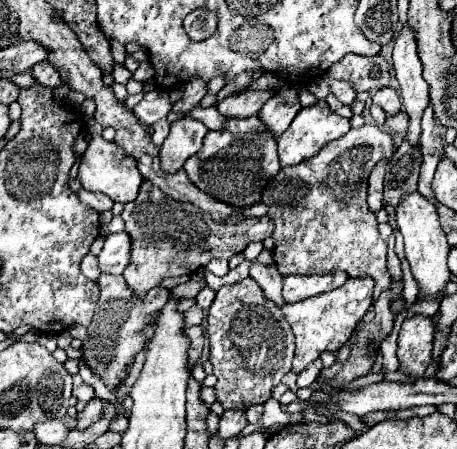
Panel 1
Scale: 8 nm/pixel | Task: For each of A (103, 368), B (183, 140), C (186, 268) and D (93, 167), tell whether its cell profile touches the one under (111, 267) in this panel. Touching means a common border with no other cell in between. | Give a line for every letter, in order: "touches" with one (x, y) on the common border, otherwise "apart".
A: touches (112, 274)
B: apart
C: touches (130, 250)
D: apart

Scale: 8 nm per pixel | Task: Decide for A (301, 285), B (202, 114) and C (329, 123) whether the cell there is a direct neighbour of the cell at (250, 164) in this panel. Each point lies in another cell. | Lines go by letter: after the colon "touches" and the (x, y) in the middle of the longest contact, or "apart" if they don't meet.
A: apart
B: touches (219, 128)
C: touches (277, 154)

